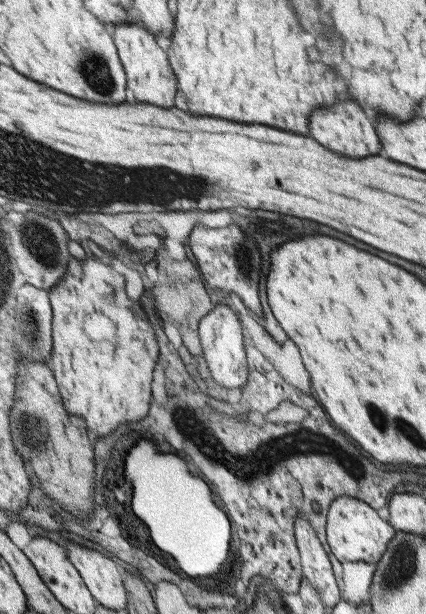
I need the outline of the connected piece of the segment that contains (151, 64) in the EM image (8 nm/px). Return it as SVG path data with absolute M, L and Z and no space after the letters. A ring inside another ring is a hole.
M121 24L113 28L113 42L127 76L127 89L131 90L136 102L147 102L147 104L155 104L163 108L173 106L173 100L175 100L173 94L177 91L178 80L175 78L174 71L171 70L167 54L157 46L150 32L133 24Z

